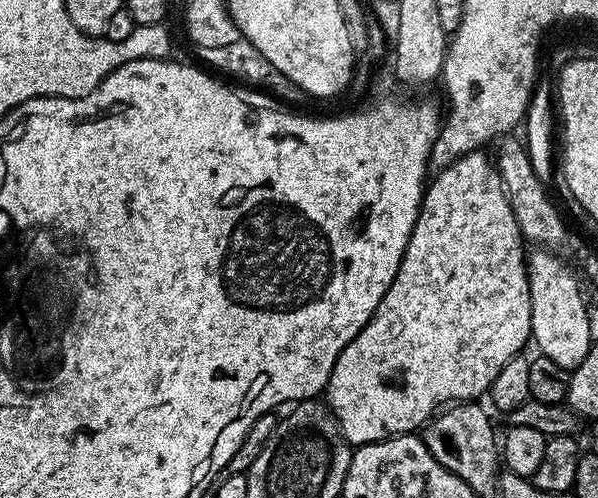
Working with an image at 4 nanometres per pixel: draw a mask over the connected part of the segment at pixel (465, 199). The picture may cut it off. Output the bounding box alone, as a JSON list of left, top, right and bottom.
[325,150,531,445]

